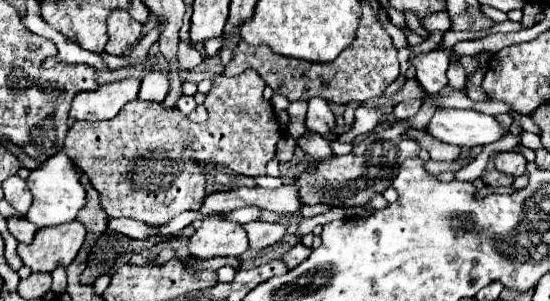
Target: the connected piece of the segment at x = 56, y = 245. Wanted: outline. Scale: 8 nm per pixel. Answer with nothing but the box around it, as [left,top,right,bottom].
[19,221,85,273]

